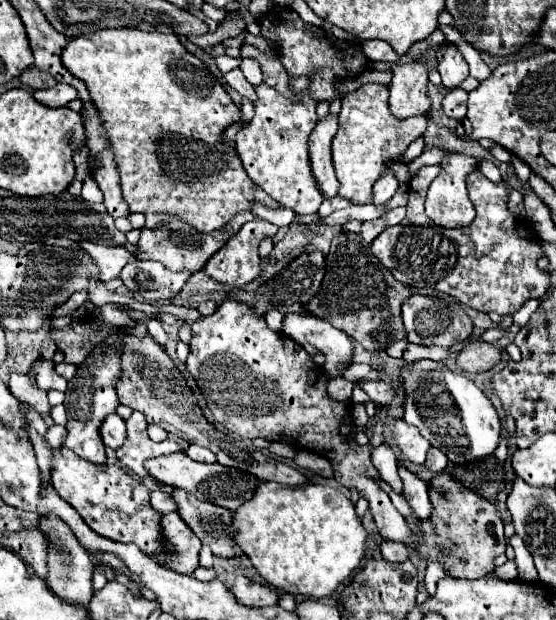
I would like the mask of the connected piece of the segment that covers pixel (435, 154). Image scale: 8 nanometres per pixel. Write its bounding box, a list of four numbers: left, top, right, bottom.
[409,146,451,176]

